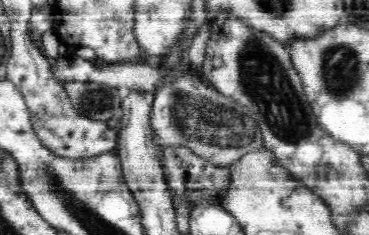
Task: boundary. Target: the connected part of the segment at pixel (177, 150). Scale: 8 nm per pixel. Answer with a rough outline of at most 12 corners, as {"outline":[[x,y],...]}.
{"outline":[[162,145],[167,191],[191,207],[222,207],[232,182],[184,145]]}

